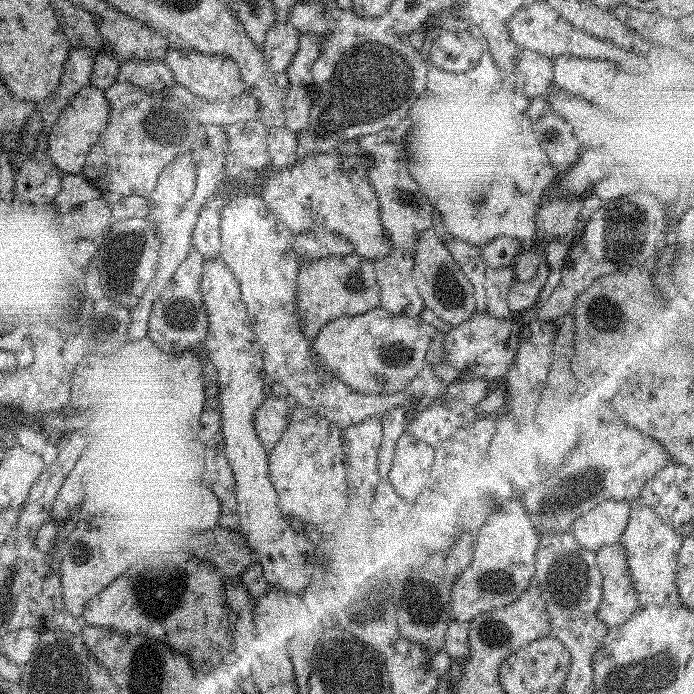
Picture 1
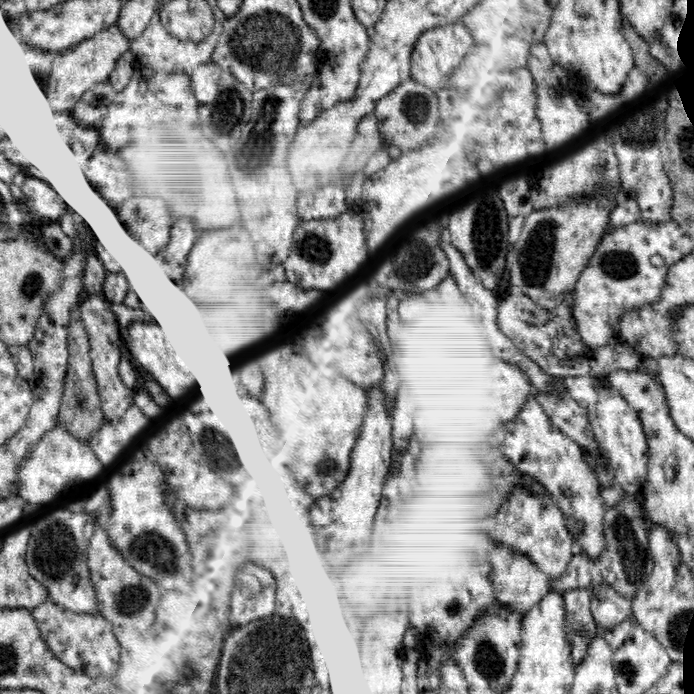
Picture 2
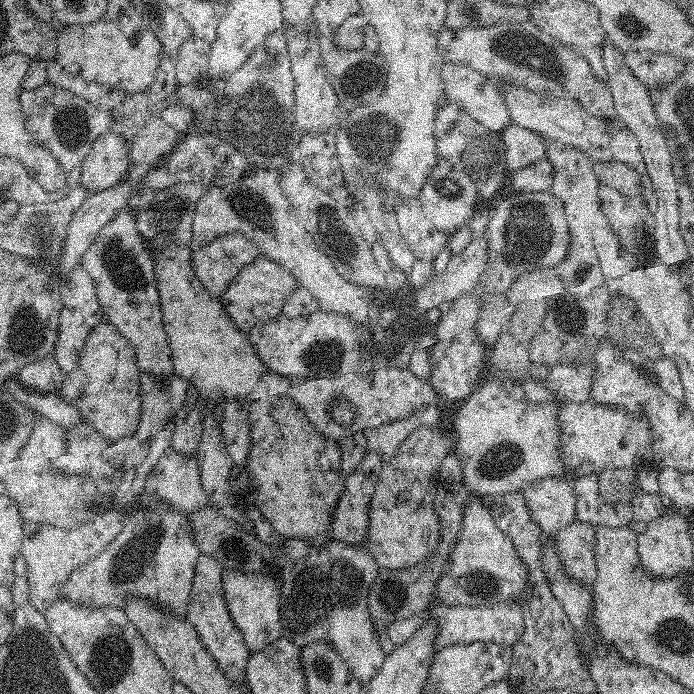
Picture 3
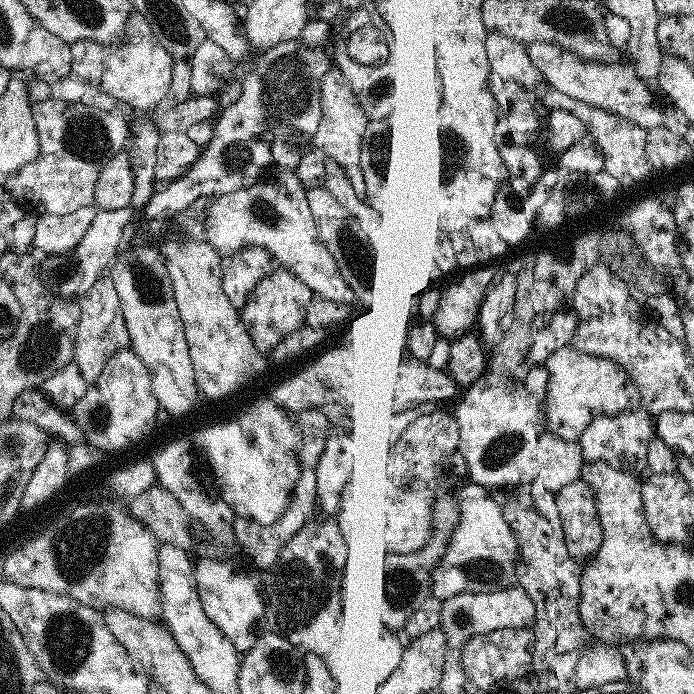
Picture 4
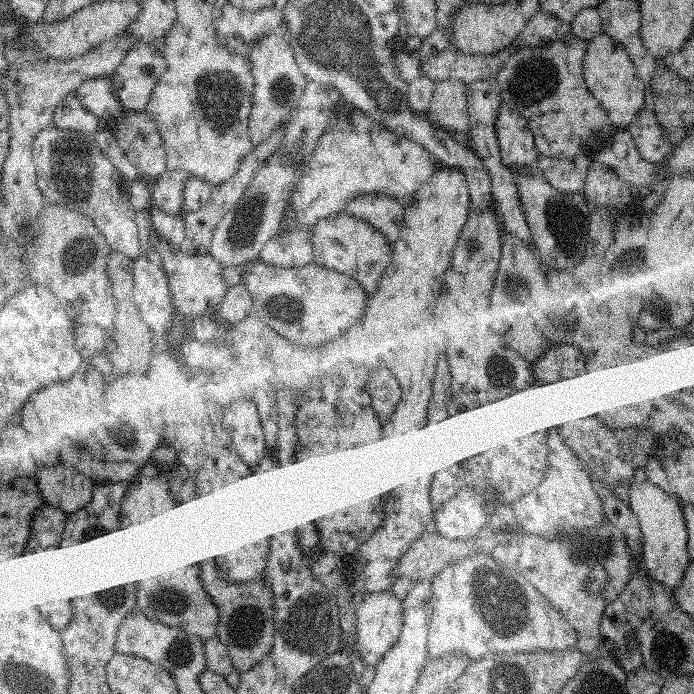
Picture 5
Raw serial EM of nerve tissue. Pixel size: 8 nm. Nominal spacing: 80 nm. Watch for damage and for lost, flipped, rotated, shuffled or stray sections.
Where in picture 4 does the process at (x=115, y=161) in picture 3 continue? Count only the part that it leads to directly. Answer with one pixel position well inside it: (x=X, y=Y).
(x=115, y=188)

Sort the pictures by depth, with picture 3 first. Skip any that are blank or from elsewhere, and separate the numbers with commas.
3, 4, 5, 1, 2

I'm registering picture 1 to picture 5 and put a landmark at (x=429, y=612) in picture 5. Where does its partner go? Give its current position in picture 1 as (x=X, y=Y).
(x=229, y=603)

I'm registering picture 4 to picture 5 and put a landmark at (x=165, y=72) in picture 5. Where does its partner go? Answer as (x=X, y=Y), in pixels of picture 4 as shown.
(x=496, y=140)

